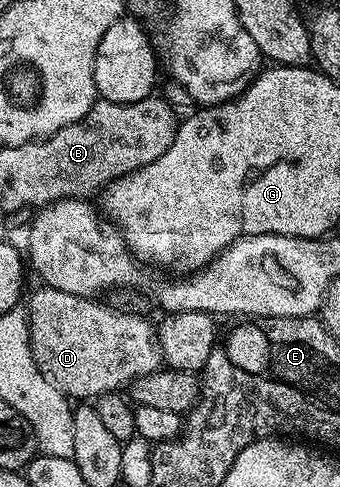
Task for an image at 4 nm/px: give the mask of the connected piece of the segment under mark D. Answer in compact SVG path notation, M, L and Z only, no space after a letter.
M40 287L29 297L29 344L33 347L33 358L58 394L70 399L96 399L104 393L116 393L132 385L135 379L151 375L162 368L161 348L157 346L157 331L154 322L137 313L124 313L109 305L100 305L100 300L71 295L67 291Z

